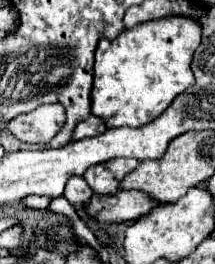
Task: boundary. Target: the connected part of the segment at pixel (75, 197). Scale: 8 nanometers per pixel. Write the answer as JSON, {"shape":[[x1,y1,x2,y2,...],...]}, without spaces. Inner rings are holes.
{"shape":[[74,175,74,177,70,177,68,183,66,183,64,197,76,207,76,213,80,213,80,207,84,207,84,203,88,203,88,199,92,197,92,189,90,189,88,183,84,181,84,177]]}

